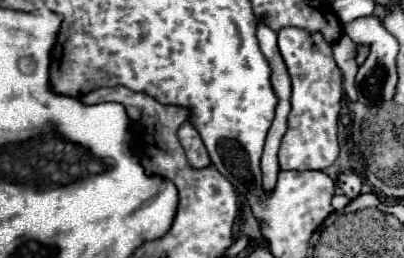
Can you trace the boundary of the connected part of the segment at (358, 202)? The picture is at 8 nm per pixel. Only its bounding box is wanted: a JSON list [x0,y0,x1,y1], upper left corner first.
[344,194,382,212]

